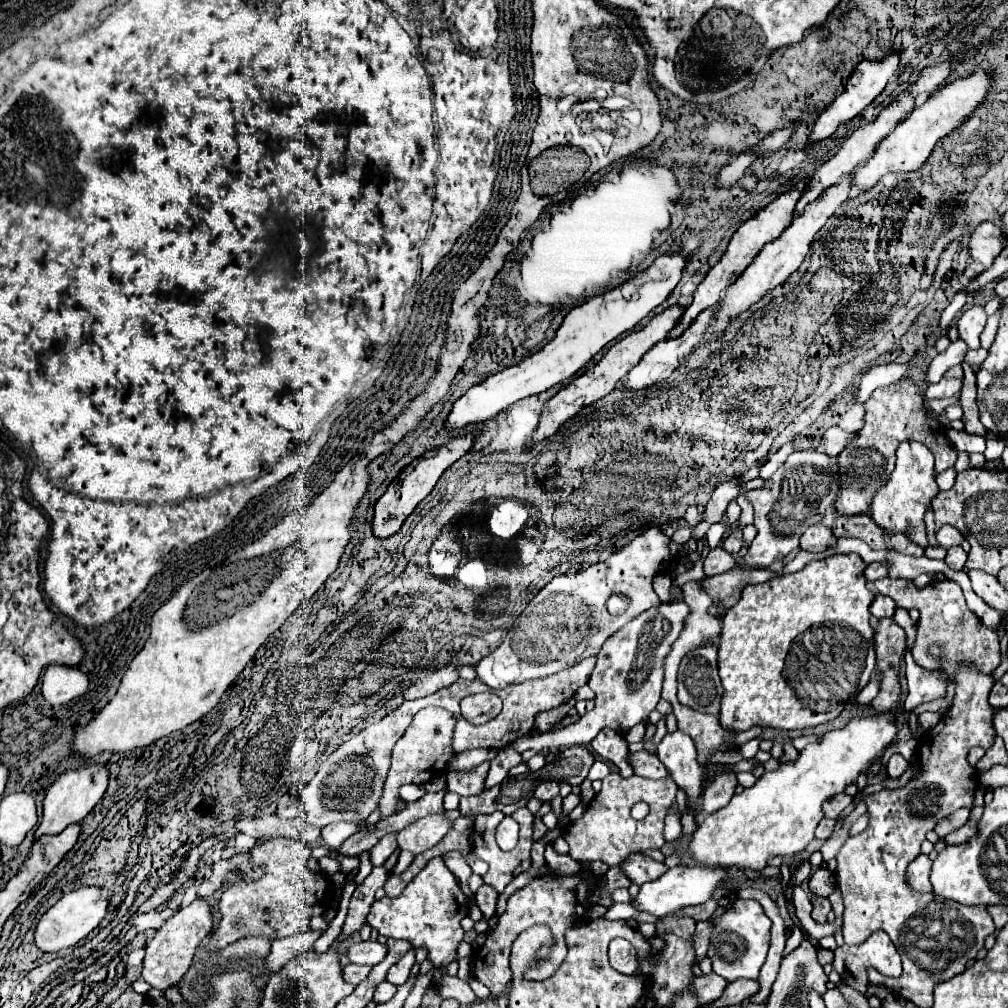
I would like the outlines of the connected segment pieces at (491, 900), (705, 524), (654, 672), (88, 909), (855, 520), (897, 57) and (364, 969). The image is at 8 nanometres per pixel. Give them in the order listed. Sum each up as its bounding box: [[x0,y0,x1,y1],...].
[[475,885,499,919],[693,479,743,539],[512,603,689,753],[35,887,109,953],[833,515,925,555],[809,53,901,141],[343,963,371,985]]

